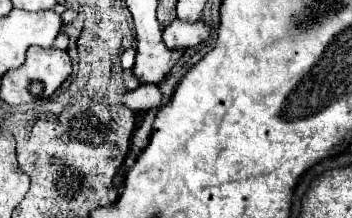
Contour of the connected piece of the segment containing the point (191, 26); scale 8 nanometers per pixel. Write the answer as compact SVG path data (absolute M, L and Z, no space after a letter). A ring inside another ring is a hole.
M174 20L172 24L168 24L162 32L162 40L164 44L172 50L178 48L192 48L202 44L210 34L210 28L204 22L182 22L182 20Z

